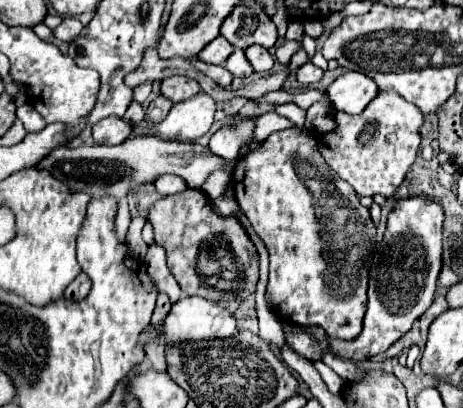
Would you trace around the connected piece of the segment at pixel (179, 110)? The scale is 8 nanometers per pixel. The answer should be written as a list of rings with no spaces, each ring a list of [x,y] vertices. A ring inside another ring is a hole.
[[[198,94],[192,100],[174,104],[166,120],[156,124],[152,132],[162,140],[198,140],[210,130],[214,112],[216,102],[206,94]]]

